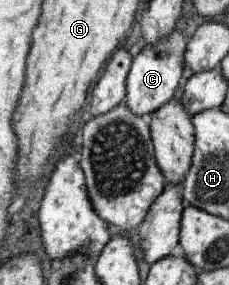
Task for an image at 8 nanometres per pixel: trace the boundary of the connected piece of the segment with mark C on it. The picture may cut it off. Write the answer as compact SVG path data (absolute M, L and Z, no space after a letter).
M177 28L166 37L162 37L157 43L145 45L135 58L130 61L125 78L124 105L135 115L143 115L148 118L151 112L165 105L172 97L175 87L179 85L181 73L183 73L183 52L186 48L185 39Z

